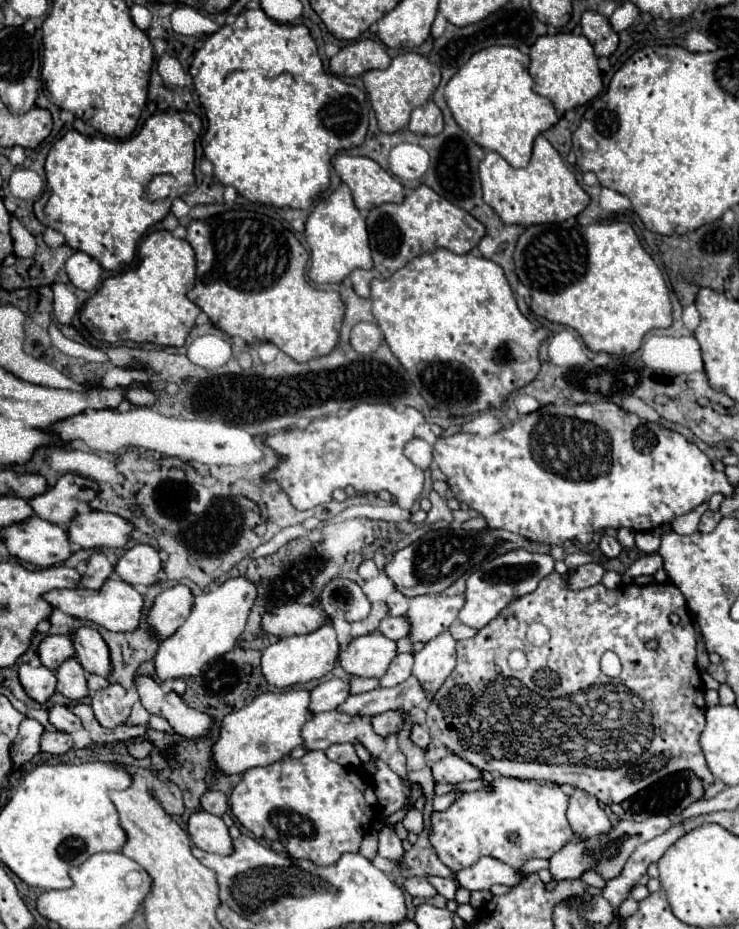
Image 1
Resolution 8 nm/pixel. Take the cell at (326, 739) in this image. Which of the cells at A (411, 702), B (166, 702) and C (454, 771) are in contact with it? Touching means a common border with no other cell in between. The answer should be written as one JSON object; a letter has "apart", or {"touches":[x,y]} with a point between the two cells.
{"A":{"touches":[352,715]},"B":"apart","C":"apart"}

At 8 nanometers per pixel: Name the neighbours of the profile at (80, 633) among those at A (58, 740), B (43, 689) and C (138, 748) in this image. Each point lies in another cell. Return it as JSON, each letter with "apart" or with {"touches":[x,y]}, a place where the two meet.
{"A":"apart","B":"apart","C":"apart"}

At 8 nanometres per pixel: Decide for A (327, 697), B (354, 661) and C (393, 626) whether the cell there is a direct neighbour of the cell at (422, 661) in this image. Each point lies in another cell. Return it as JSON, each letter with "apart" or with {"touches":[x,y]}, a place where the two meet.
{"A":"apart","B":"apart","C":"apart"}

